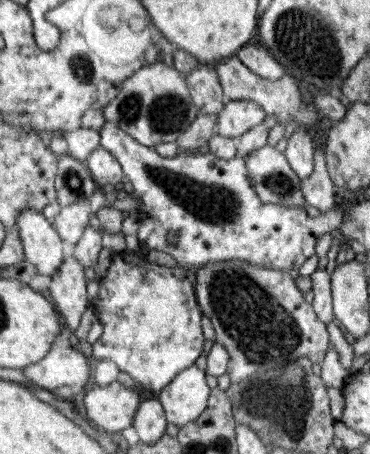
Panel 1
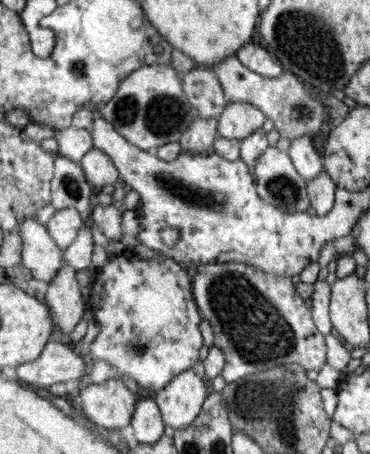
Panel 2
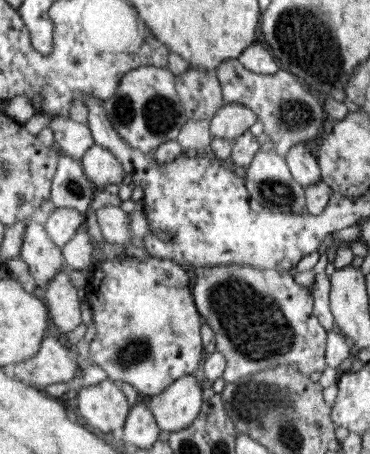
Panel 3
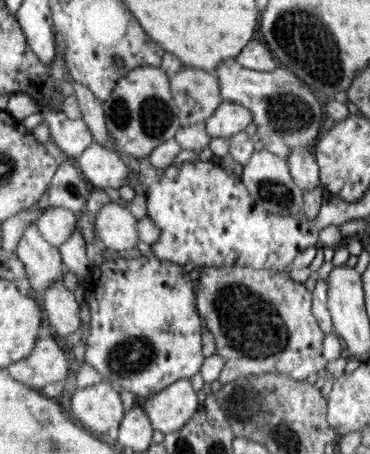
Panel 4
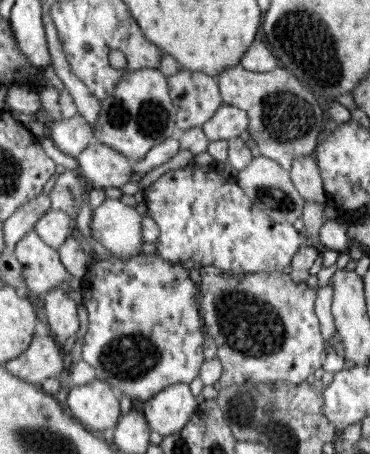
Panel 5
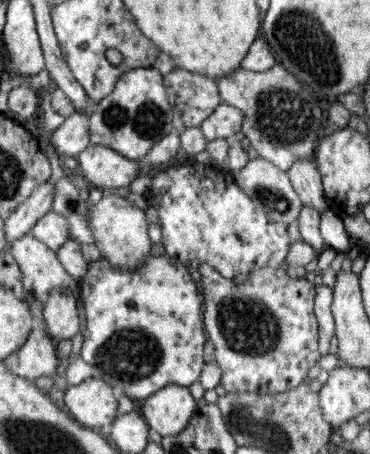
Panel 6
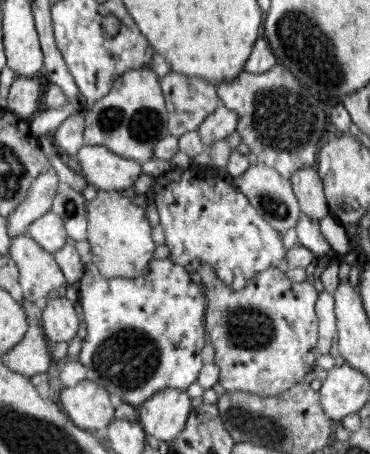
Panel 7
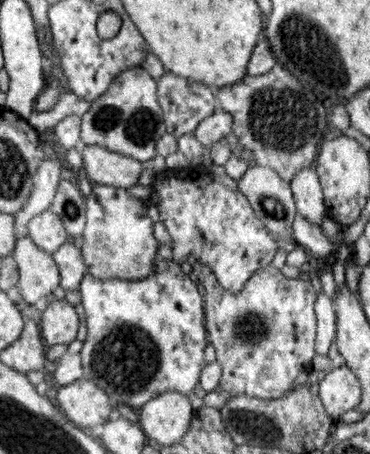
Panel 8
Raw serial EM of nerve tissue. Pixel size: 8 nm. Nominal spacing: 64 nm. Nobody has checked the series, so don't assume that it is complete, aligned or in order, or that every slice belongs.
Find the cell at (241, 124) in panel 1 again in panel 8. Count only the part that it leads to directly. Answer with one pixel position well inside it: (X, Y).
(213, 129)

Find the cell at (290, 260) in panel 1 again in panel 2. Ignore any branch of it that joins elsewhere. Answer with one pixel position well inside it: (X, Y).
(215, 201)

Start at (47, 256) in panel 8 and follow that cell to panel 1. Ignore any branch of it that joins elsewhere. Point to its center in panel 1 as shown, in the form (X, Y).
(43, 246)

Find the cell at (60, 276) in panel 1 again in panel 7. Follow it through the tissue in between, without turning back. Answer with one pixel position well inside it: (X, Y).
(60, 321)

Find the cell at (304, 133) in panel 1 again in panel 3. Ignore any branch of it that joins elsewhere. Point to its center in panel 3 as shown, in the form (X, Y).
(304, 165)

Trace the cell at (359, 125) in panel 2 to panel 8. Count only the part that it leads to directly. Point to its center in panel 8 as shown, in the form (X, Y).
(343, 167)

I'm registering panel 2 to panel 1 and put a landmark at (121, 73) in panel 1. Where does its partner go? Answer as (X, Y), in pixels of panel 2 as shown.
(121, 74)

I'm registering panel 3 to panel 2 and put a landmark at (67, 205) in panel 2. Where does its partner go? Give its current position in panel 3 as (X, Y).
(70, 203)

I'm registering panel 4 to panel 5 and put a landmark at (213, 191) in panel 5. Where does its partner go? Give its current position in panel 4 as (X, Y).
(214, 189)

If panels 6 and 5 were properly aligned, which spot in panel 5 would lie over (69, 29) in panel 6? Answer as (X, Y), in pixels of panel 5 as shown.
(70, 27)

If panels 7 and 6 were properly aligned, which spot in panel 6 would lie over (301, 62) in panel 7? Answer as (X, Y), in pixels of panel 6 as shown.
(299, 61)

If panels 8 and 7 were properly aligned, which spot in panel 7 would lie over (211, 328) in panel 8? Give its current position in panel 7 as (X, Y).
(210, 328)

